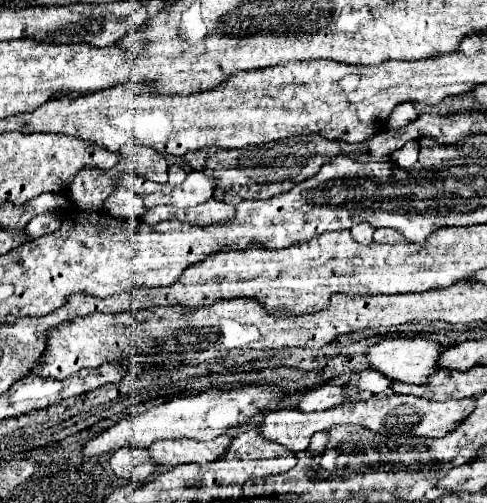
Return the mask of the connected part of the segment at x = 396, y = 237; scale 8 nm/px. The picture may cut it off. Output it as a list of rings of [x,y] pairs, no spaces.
[[[380,228],[374,232],[374,242],[382,242],[382,244],[402,244],[408,242],[398,230],[394,228]]]

